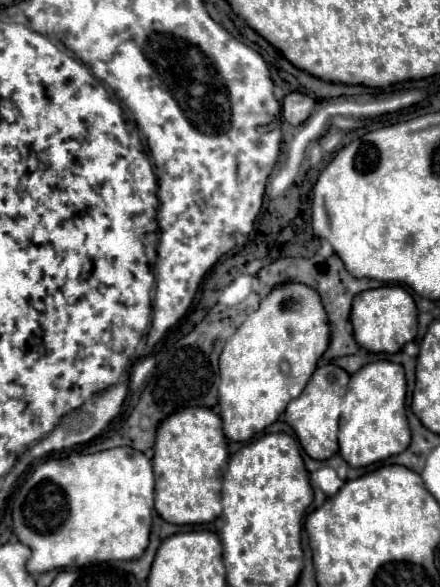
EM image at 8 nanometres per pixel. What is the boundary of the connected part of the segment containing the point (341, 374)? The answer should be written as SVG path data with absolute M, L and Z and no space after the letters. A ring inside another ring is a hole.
M329 363L317 367L313 377L309 379L303 393L293 399L285 409L285 421L291 425L303 451L311 459L329 459L339 451L337 445L337 431L339 431L339 417L341 417L341 399L347 391L349 373L341 367Z

